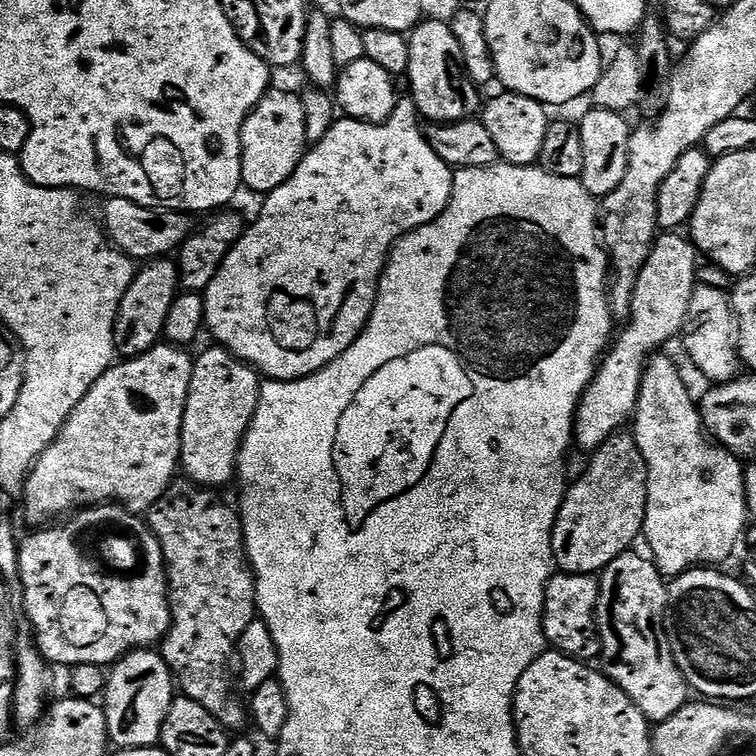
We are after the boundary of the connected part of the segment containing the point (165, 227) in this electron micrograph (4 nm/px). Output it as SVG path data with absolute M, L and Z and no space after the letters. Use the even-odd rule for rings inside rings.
M117 196L107 197L104 203L102 227L111 243L130 257L133 262L147 262L168 258L179 249L187 236L194 231L193 217L186 212L175 212L169 208L151 208L138 206Z

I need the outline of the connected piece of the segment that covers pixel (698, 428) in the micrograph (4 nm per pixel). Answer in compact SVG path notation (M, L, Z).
M663 354L653 356L644 367L635 424L636 445L642 450L642 458L646 458L648 471L648 505L642 536L645 541L648 539L647 551L656 568L665 578L675 578L697 566L720 566L735 550L736 543L741 543L750 520L744 489L746 468L741 457L705 435L697 401L685 389L674 363Z

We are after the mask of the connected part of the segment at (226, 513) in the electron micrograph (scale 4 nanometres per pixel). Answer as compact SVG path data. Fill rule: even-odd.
M191 482L173 483L155 508L146 513L149 528L158 538L168 569L168 594L172 606L172 624L162 641L162 655L171 670L175 683L183 695L198 702L229 733L240 734L250 724L250 712L245 701L236 697L232 689L234 676L228 673L228 663L233 663L242 634L252 620L257 619L256 578L244 550L244 526L235 507L223 504L215 491Z

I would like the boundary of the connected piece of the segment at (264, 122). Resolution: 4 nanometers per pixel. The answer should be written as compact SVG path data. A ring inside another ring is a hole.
M273 87L242 126L240 135L240 179L245 189L267 194L282 186L294 174L309 147L306 138L306 114L297 93Z

